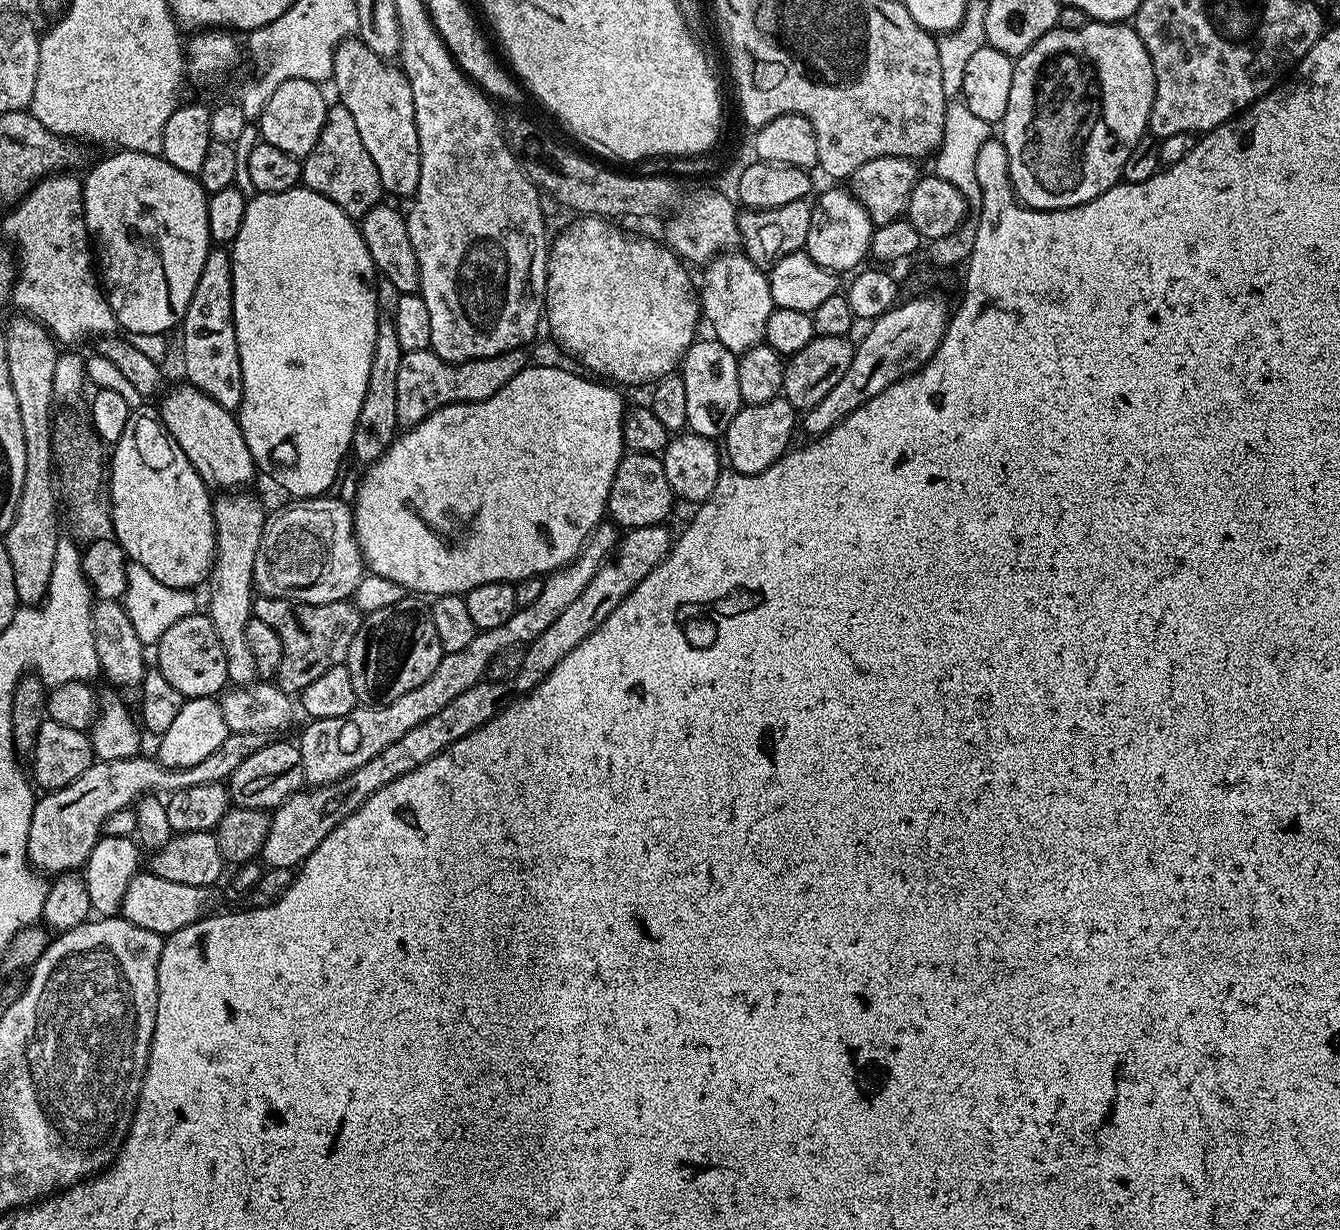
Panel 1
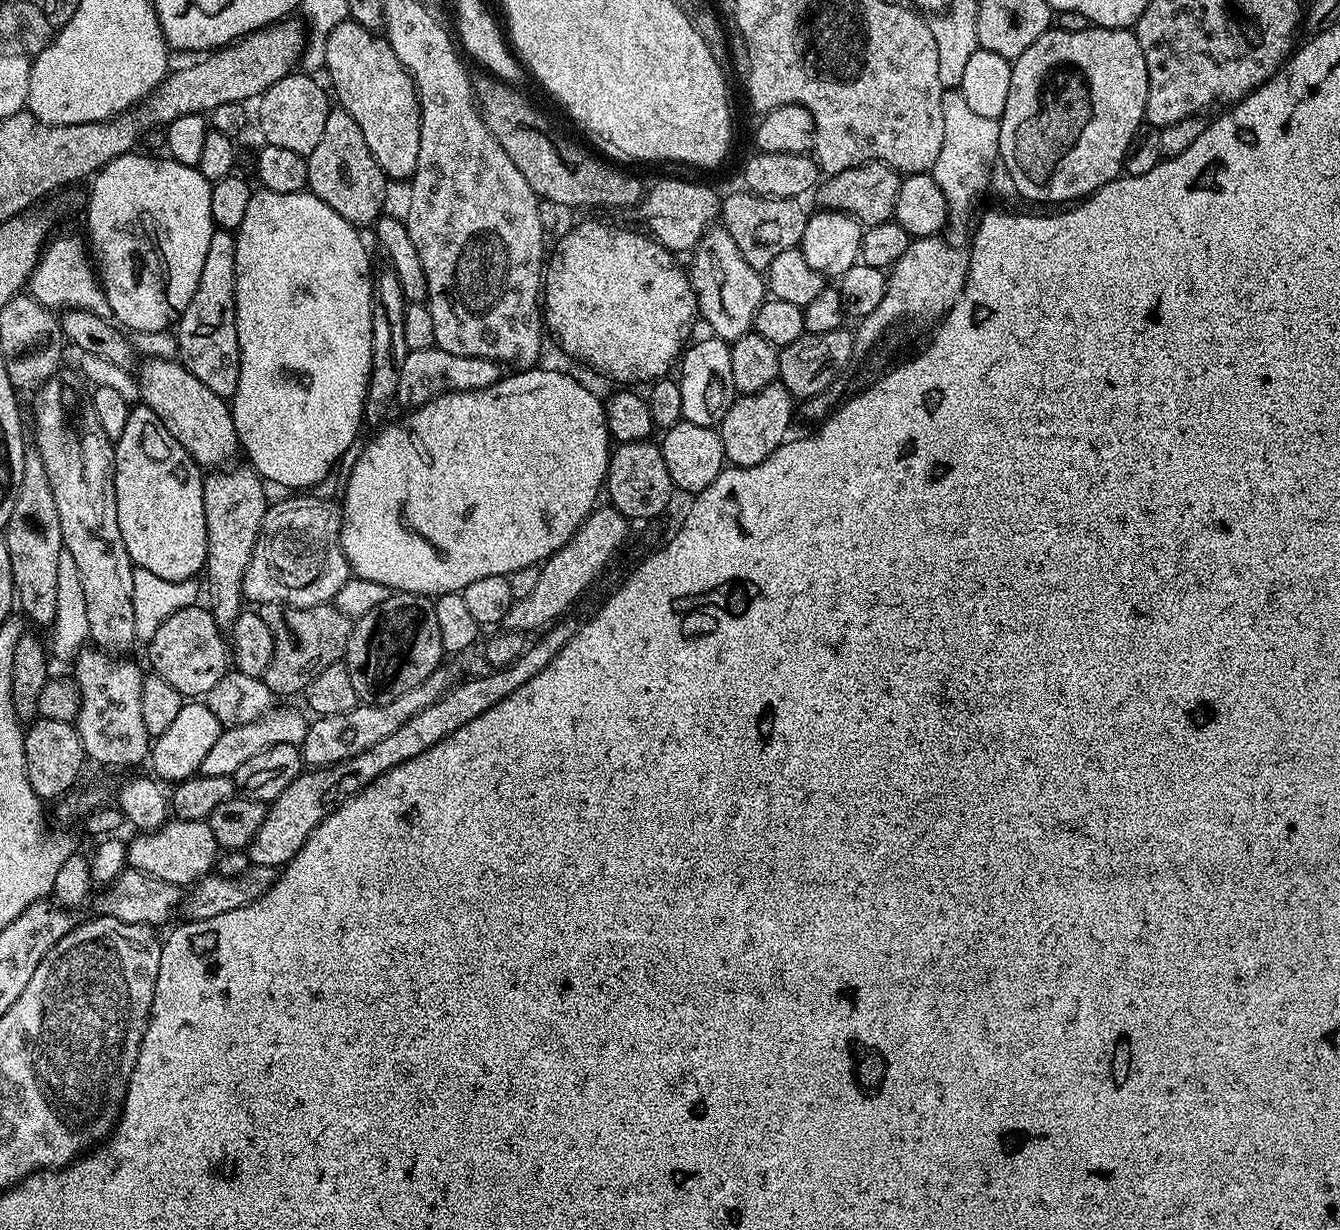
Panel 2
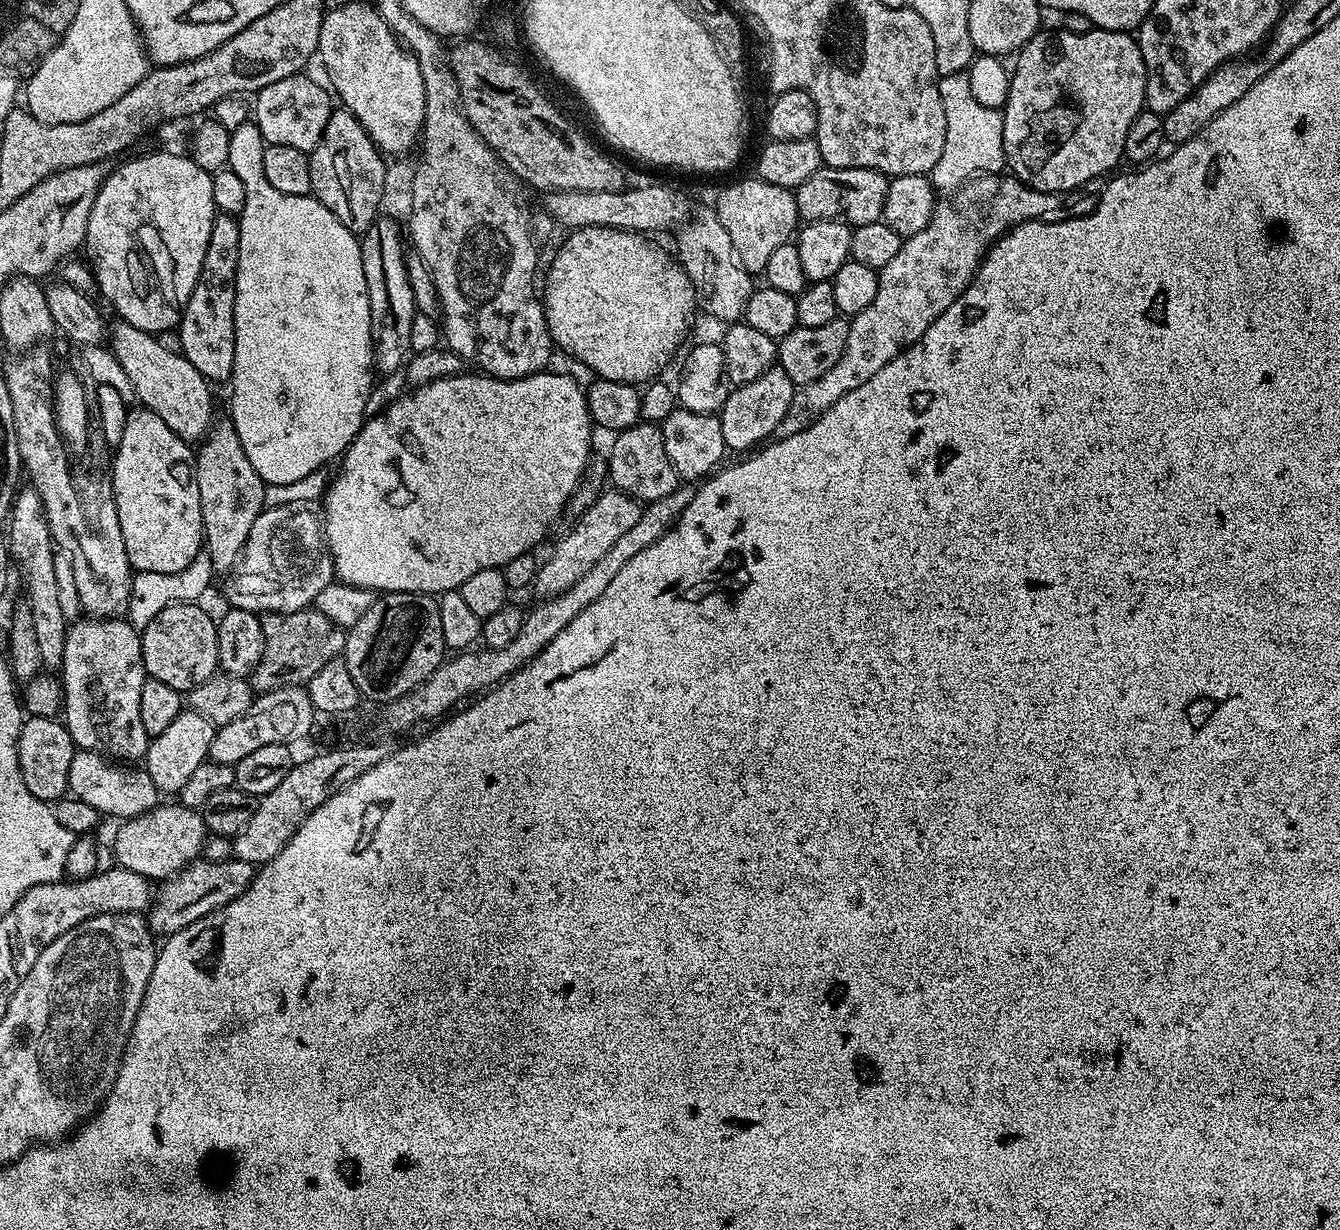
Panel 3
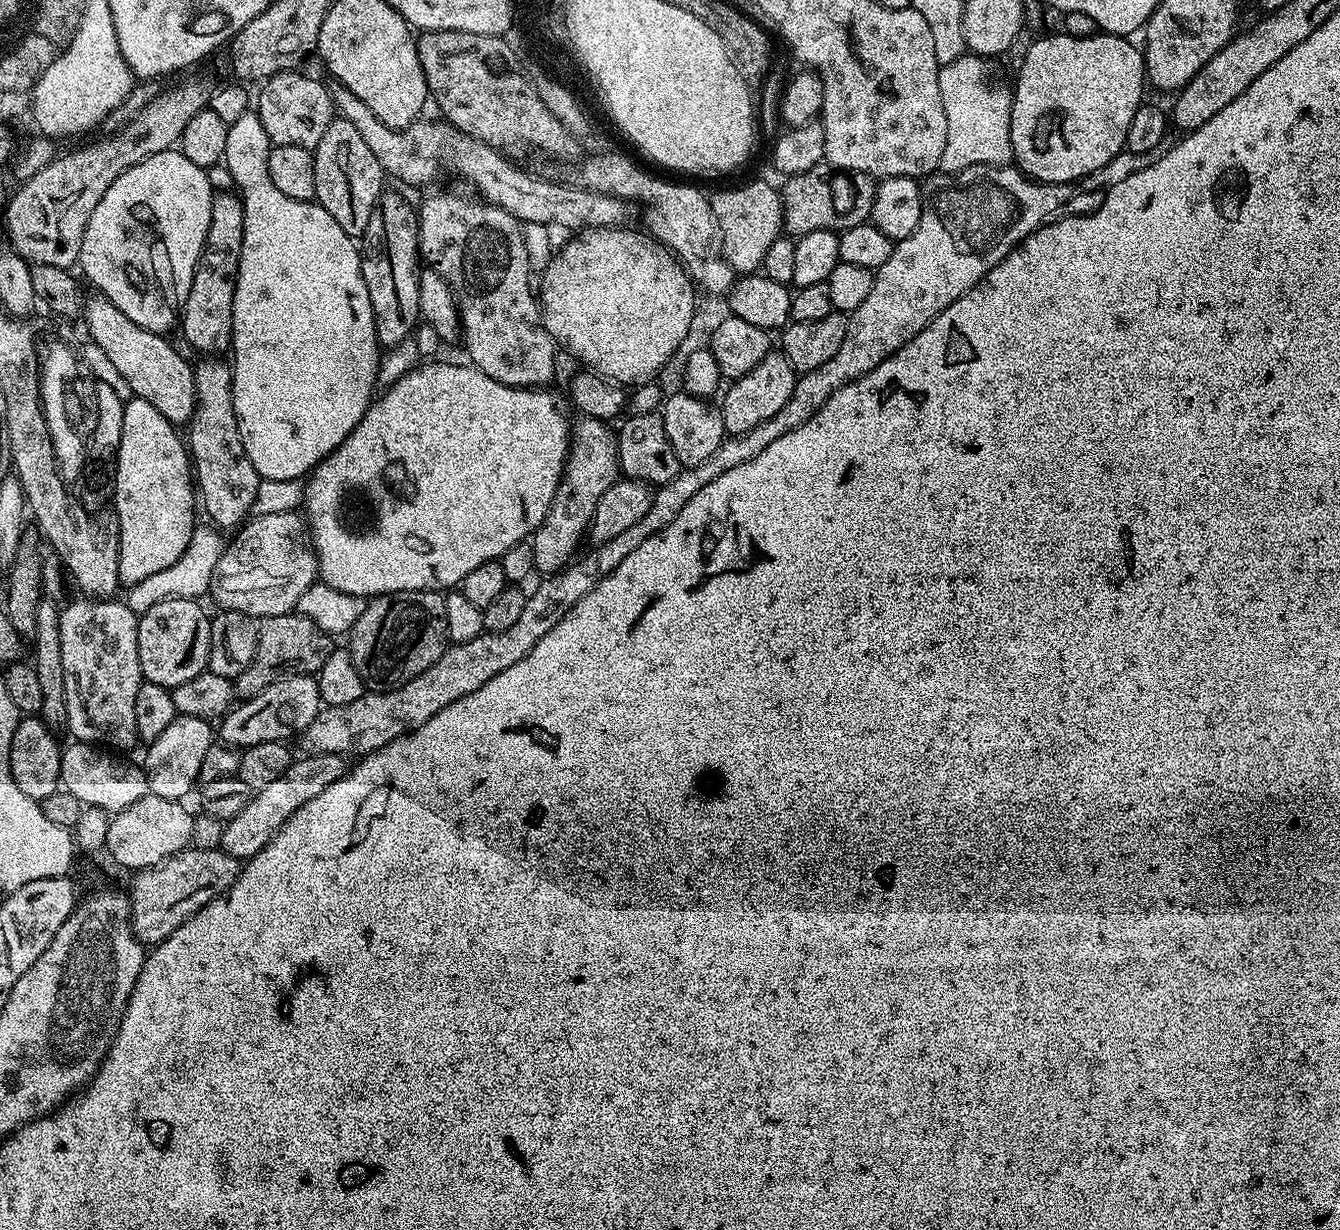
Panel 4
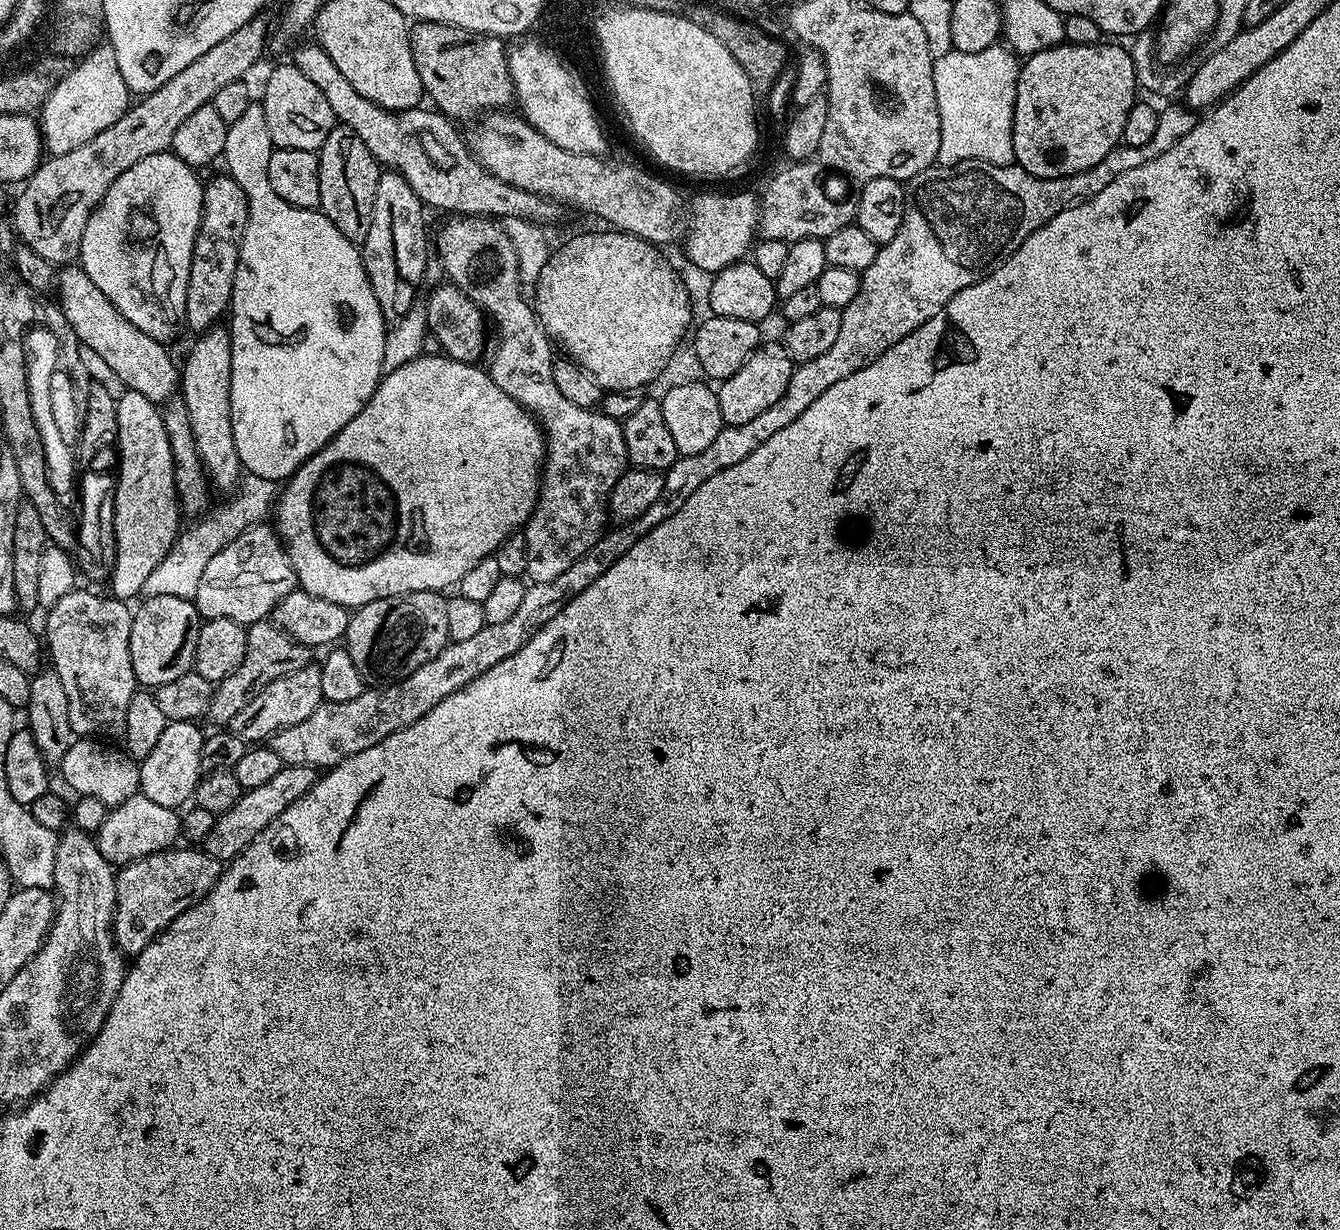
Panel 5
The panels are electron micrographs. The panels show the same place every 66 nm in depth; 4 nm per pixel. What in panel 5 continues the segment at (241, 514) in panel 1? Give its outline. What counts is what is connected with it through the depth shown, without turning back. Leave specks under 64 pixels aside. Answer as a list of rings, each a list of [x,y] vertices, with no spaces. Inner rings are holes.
[[[217,326],[209,328],[207,332],[201,332],[195,337],[196,341],[192,344],[192,349],[188,352],[188,357],[185,358],[184,364],[182,360],[182,371],[178,376],[178,392],[184,401],[186,410],[190,414],[190,428],[194,430],[194,442],[198,446],[198,454],[202,458],[204,468],[208,472],[208,479],[213,489],[220,490],[220,488],[228,488],[232,490],[239,485],[242,479],[242,465],[238,458],[238,446],[234,446],[234,426],[232,425],[232,411],[230,410],[230,378],[232,377],[232,334],[227,327]]]

